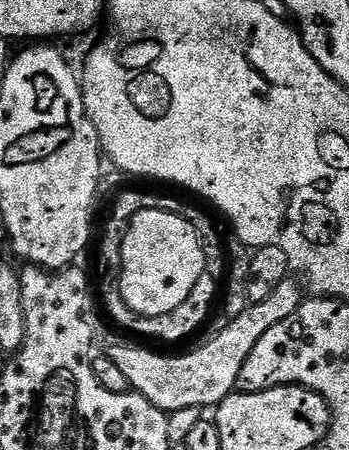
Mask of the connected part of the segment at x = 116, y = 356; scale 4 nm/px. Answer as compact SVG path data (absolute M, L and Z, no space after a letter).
M288 277L264 301L250 303L244 313L233 316L230 324L215 339L207 341L203 347L190 351L187 355L157 355L146 347L129 347L126 343L118 343L104 351L105 358L118 366L120 373L128 377L131 388L143 395L152 405L167 413L201 407L217 408L237 388L240 369L244 369L244 361L248 361L248 353L256 349L256 341L284 321L284 317L292 317L296 309L304 301L302 287Z

